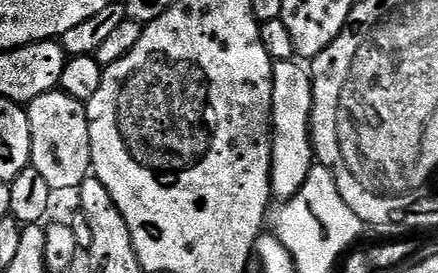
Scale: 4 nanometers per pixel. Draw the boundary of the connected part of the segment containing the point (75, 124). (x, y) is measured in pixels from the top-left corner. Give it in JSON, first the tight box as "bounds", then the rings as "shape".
{"bounds":[26,90,92,193],"shape":[[[59,90],[34,98],[26,106],[30,122],[32,143],[31,167],[46,178],[48,185],[57,193],[67,188],[79,189],[92,172],[90,154],[90,122],[85,101],[70,98]]]}

